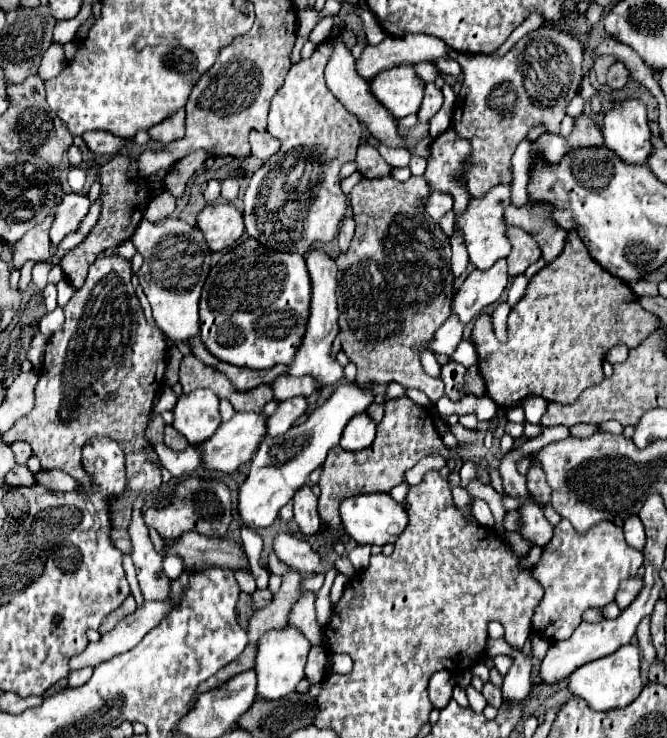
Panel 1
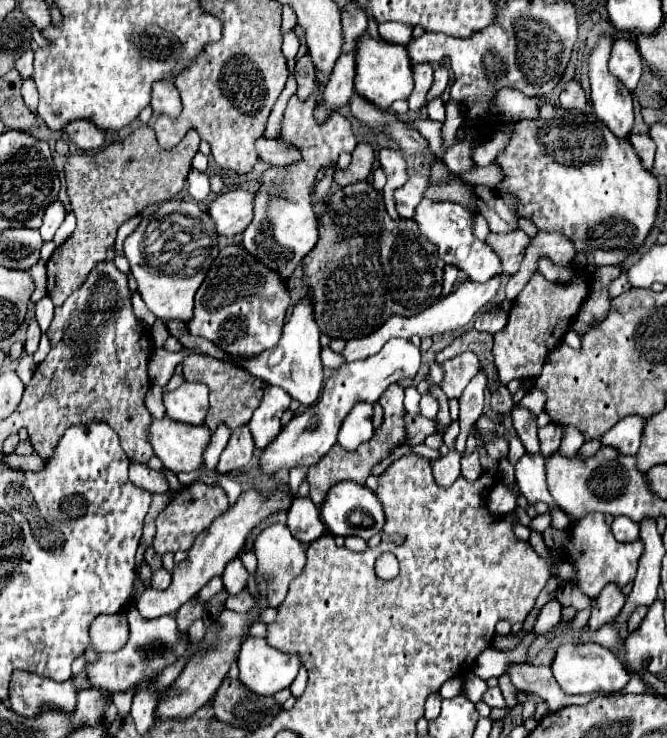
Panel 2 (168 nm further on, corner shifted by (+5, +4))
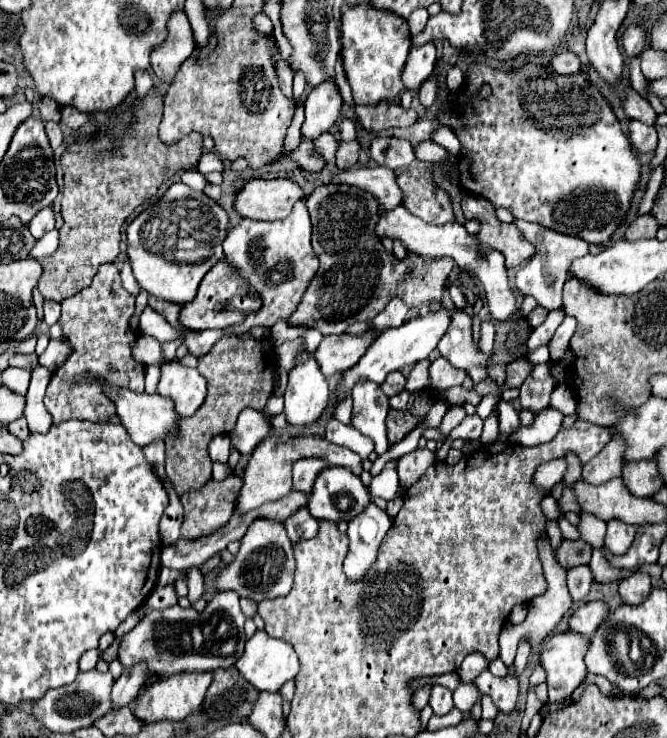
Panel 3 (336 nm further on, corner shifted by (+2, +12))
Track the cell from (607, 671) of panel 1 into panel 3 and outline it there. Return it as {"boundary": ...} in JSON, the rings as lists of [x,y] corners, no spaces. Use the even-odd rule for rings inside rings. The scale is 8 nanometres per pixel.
{"boundary":[[[574,632],[554,634],[540,644],[540,664],[546,670],[550,704],[564,700],[566,696],[570,696],[578,688],[578,684],[582,682],[582,678],[586,674],[586,664],[584,664],[586,650],[588,650],[588,640],[584,636],[574,634]]]}

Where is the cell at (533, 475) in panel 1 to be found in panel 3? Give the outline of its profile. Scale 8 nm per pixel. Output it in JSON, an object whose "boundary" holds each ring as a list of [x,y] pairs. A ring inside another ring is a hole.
{"boundary":[[[552,360],[544,362],[544,364],[536,364],[532,368],[530,376],[520,386],[522,408],[532,410],[532,412],[540,412],[540,410],[548,408],[550,394],[552,394],[554,386],[556,386],[554,376],[550,372],[550,366],[552,366]]]}

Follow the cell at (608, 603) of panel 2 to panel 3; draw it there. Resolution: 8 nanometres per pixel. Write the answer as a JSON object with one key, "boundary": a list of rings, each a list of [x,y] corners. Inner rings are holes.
{"boundary":[[[586,602],[580,608],[576,608],[572,612],[572,616],[568,618],[568,630],[590,638],[596,632],[598,624],[602,624],[606,614],[608,614],[608,604],[604,604],[604,602]]]}

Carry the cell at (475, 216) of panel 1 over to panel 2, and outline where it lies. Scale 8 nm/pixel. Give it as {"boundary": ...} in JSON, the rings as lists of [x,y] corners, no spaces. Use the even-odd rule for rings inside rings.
{"boundary":[[[423,200],[417,206],[415,218],[421,232],[439,246],[439,258],[445,264],[453,264],[459,270],[465,272],[467,278],[475,280],[475,282],[487,282],[491,276],[501,274],[501,262],[497,252],[493,252],[483,240],[475,238],[473,234],[473,222],[475,222],[477,212],[469,210],[465,204],[455,204],[455,202],[431,202],[431,200]]]}

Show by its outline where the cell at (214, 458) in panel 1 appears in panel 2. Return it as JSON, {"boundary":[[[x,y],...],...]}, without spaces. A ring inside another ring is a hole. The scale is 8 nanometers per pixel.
{"boundary":[[[169,416],[153,420],[149,428],[149,442],[155,456],[173,472],[195,472],[205,468],[203,452],[211,436],[213,432],[207,426],[181,424]]]}

